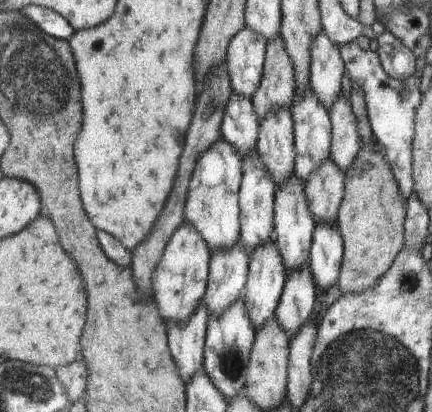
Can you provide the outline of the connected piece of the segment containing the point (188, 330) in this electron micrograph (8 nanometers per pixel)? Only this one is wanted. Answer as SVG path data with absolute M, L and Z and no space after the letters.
M201 305L187 323L167 324L171 354L175 356L179 368L181 368L181 376L185 376L187 381L191 380L197 371L202 370L208 318L208 308Z

